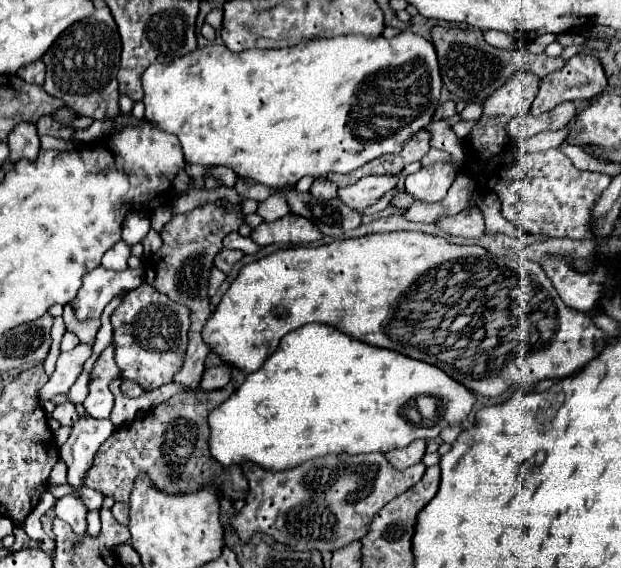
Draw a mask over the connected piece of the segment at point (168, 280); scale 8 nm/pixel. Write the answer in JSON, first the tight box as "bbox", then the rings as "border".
{"bbox":[145,201,245,389],"border":[[[229,201],[205,203],[189,213],[173,215],[171,221],[165,223],[161,231],[161,239],[163,239],[161,249],[155,255],[151,255],[151,259],[145,259],[145,281],[151,283],[151,287],[155,287],[159,293],[165,293],[167,297],[175,299],[175,303],[183,303],[191,311],[189,347],[187,347],[183,369],[175,375],[175,381],[187,385],[189,389],[199,389],[197,383],[201,379],[205,359],[211,351],[211,347],[203,343],[201,331],[213,311],[209,305],[209,295],[207,295],[213,259],[223,249],[223,237],[231,231],[237,231],[243,221],[245,221],[245,215],[241,211],[241,205],[233,205]]]}

